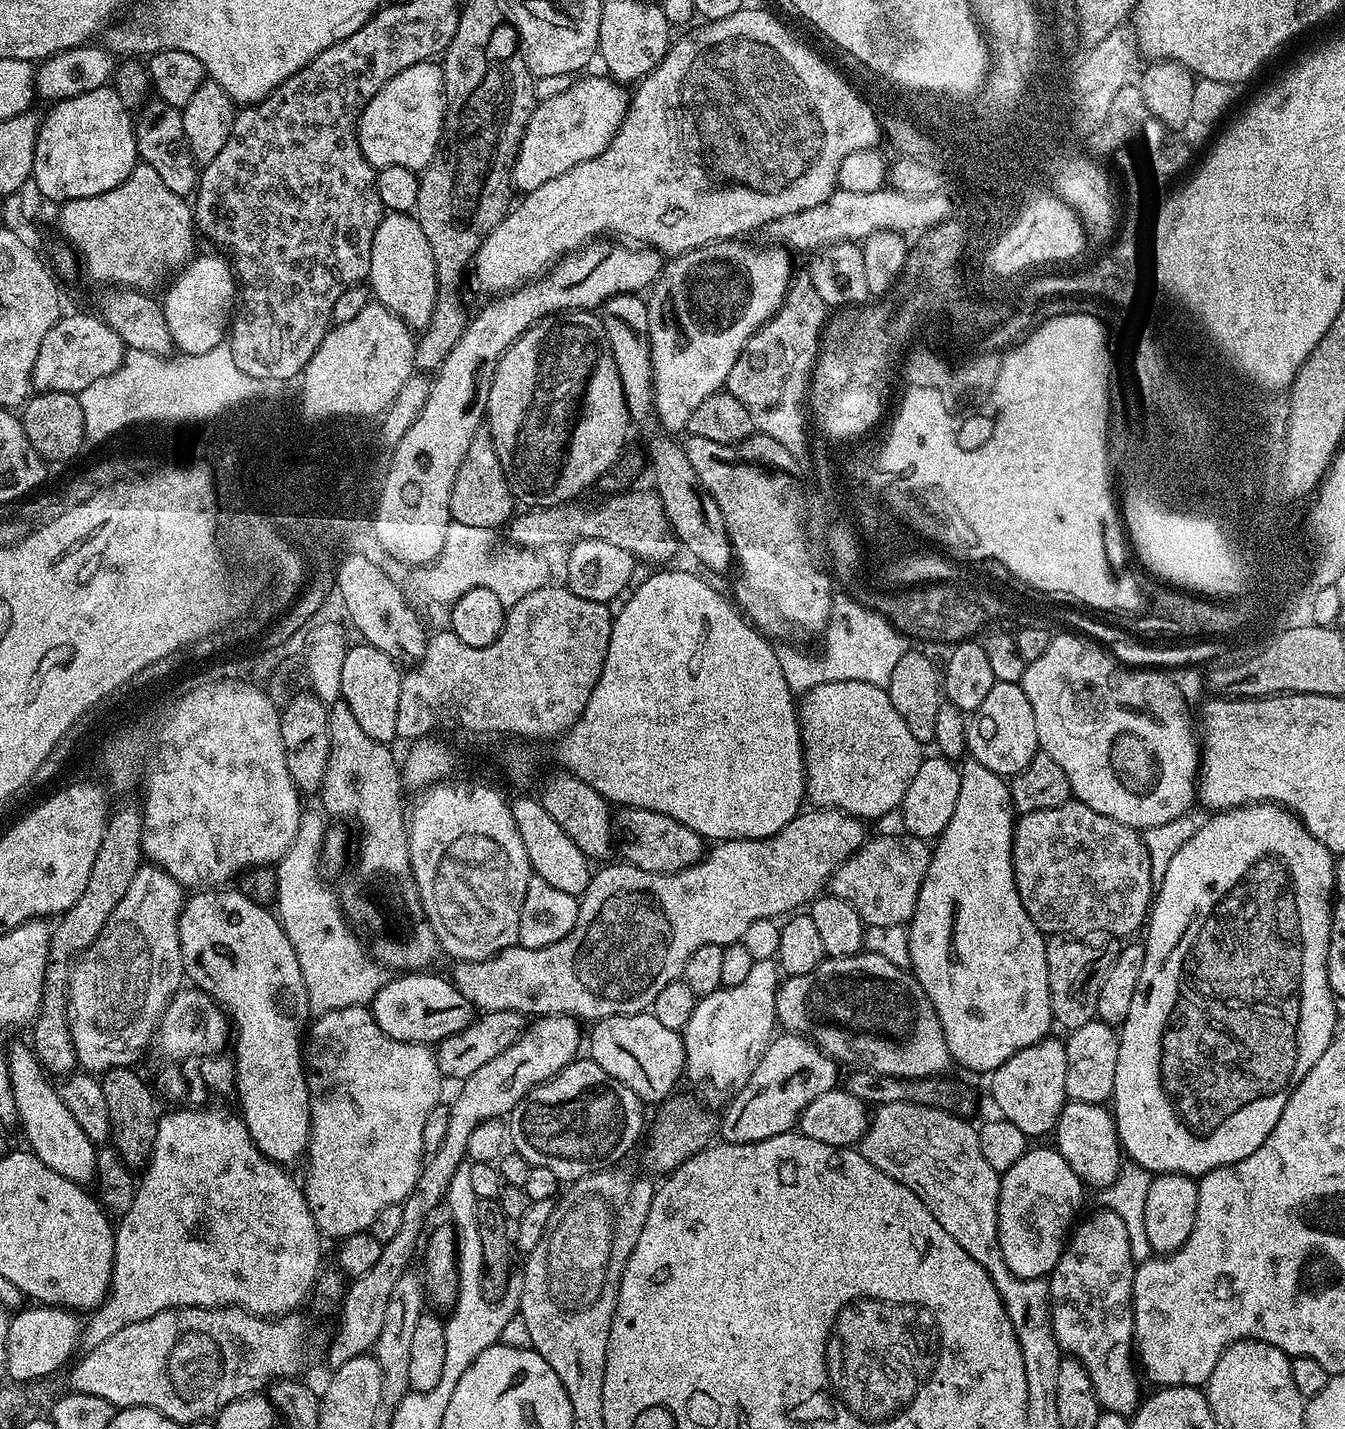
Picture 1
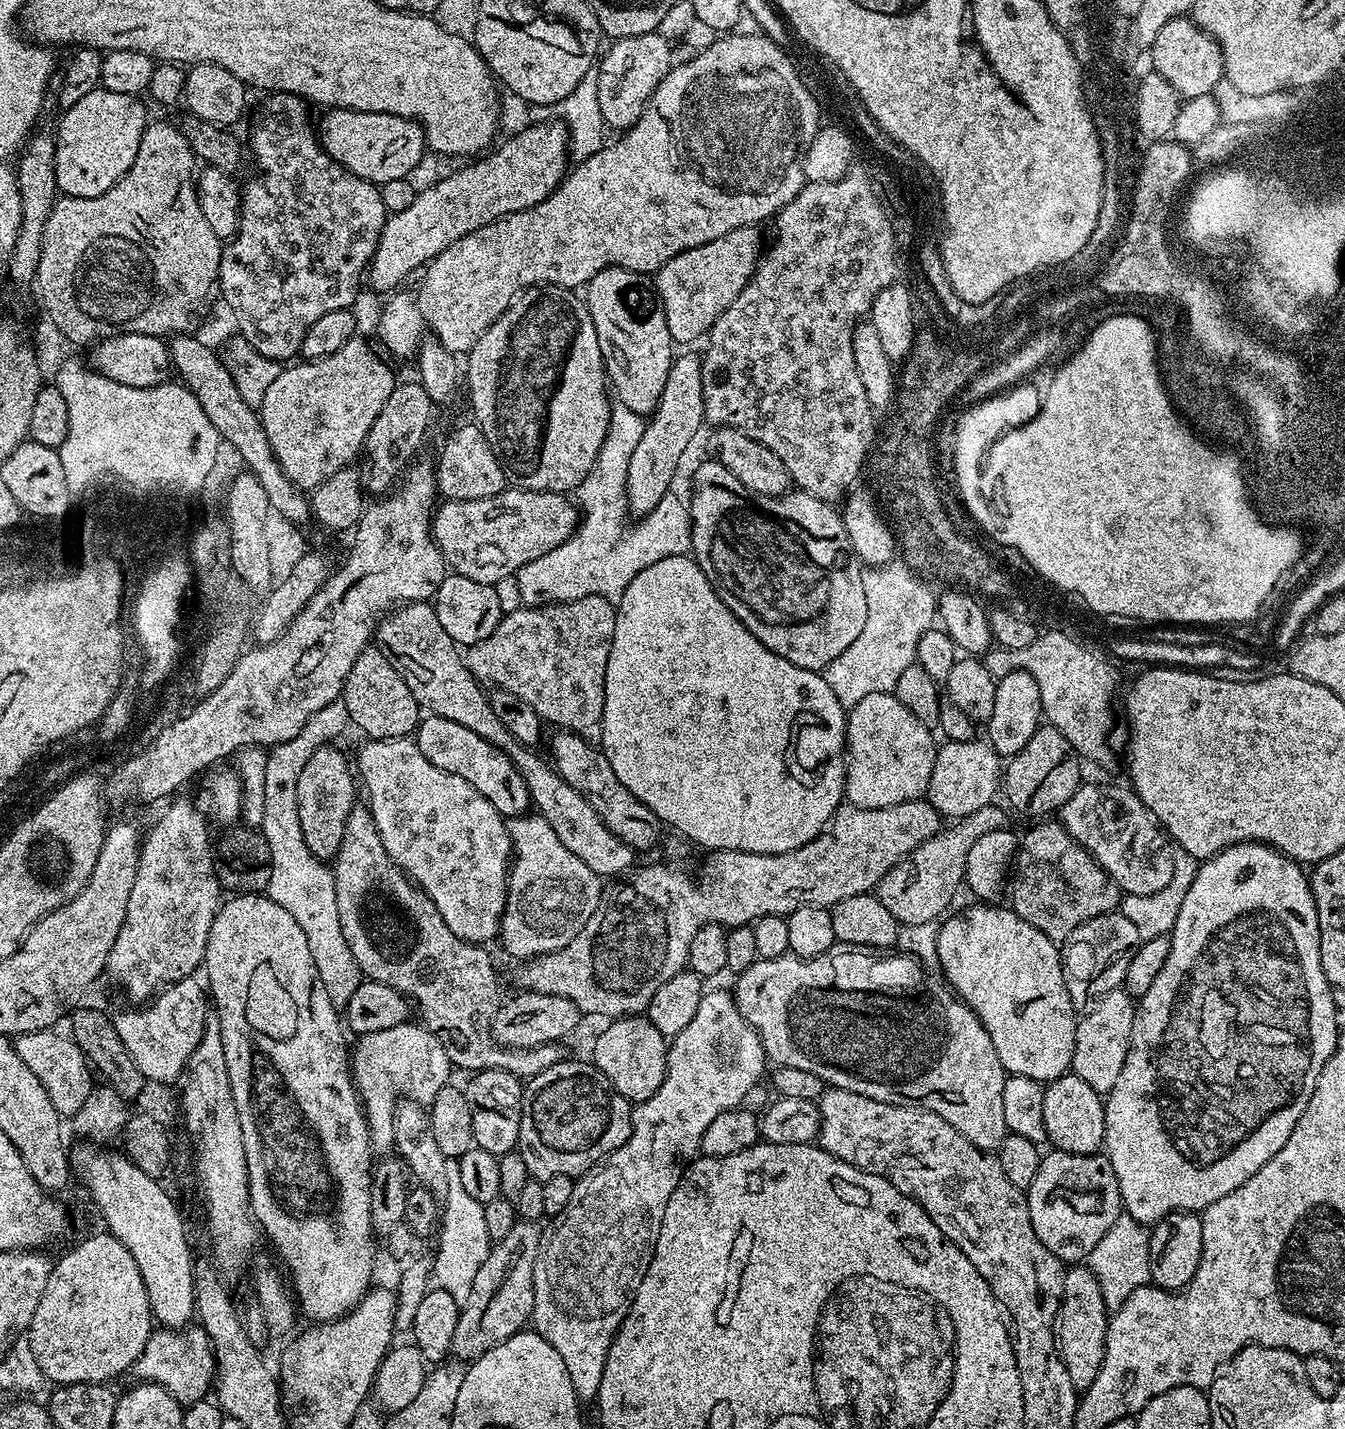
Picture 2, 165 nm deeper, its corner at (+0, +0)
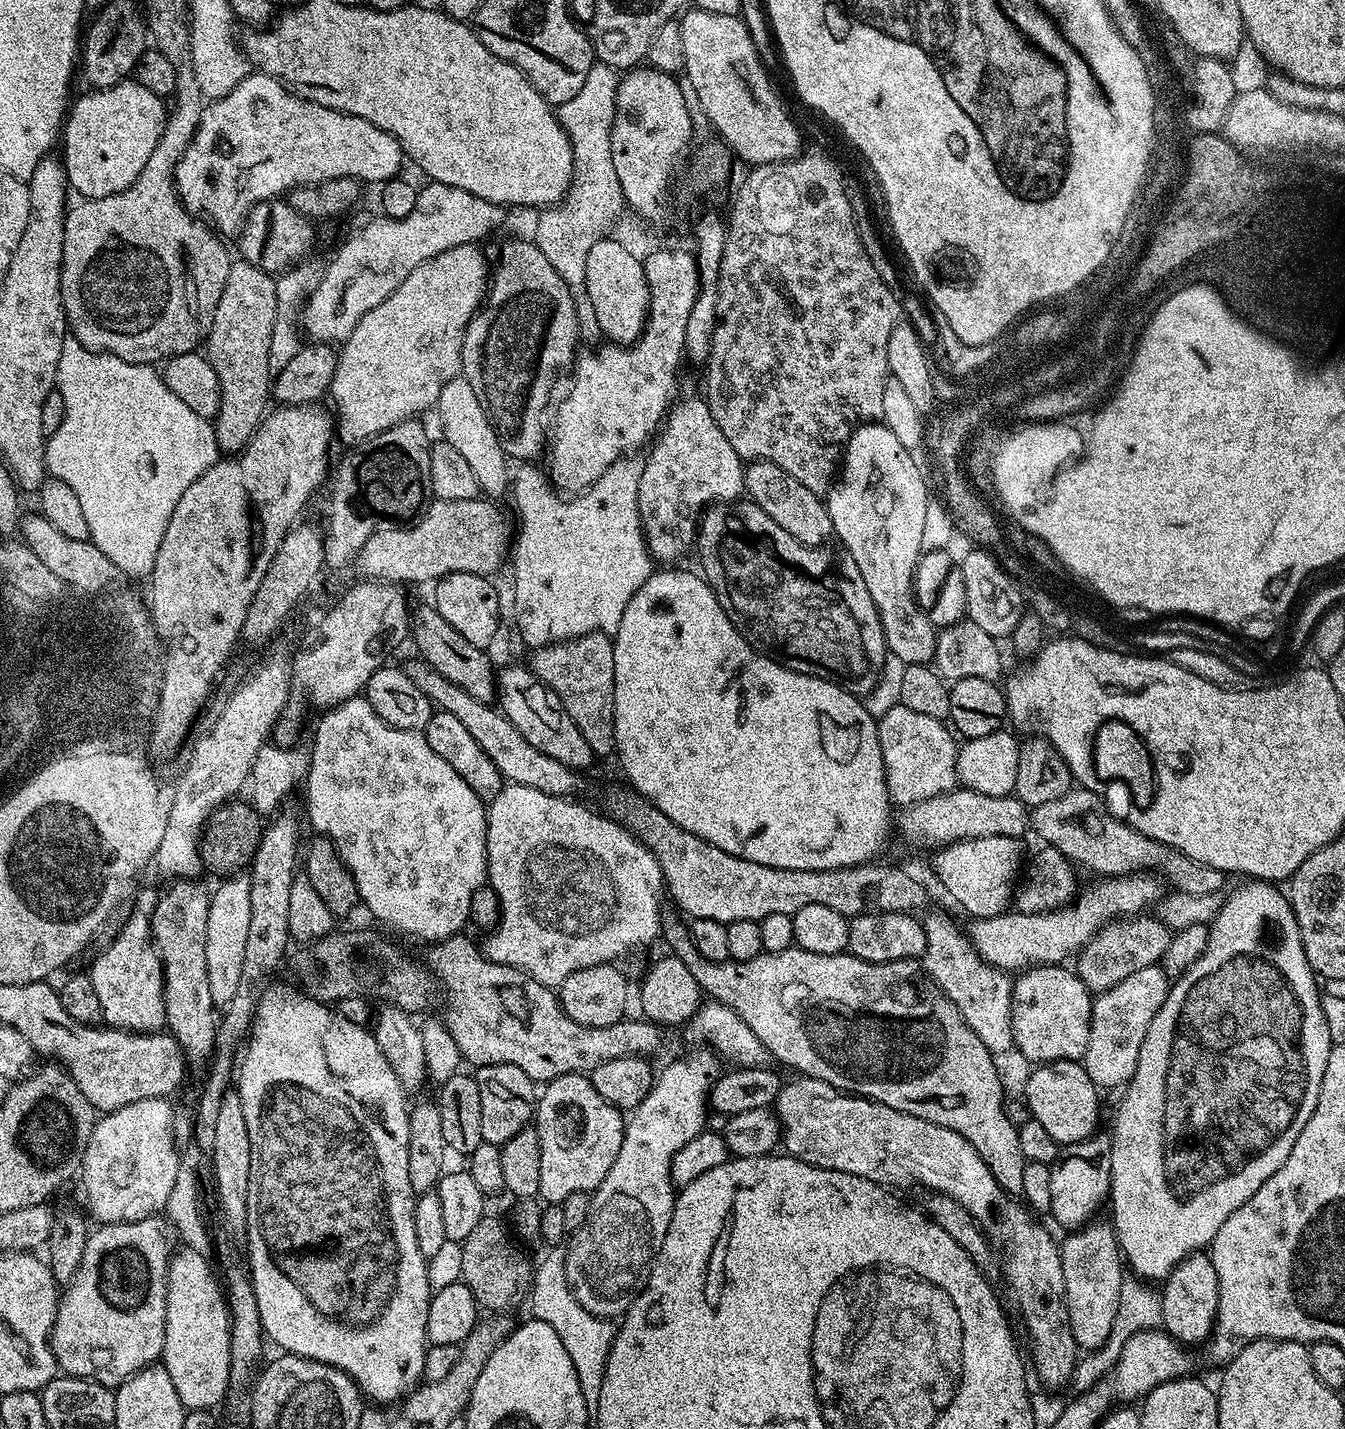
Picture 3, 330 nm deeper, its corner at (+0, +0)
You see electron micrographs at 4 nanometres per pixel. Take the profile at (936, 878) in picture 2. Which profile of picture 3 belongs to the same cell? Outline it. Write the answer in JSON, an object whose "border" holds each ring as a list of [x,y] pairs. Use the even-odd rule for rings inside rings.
{"border":[[[1074,786],[1062,794],[1062,798],[1054,798],[1054,802],[1042,802],[1042,806],[1031,809],[1030,828],[1044,839],[1043,843],[1047,847],[1056,848],[1073,865],[1081,869],[1089,868],[1097,872],[1095,875],[1100,878],[1131,876],[1134,872],[1159,874],[1165,881],[1168,879],[1177,892],[1211,896],[1221,891],[1219,888],[1226,880],[1225,873],[1214,866],[1199,864],[1177,848],[1166,846],[1154,838],[1146,838],[1146,834],[1134,830],[1124,820],[1111,816],[1100,793],[1090,788]]]}

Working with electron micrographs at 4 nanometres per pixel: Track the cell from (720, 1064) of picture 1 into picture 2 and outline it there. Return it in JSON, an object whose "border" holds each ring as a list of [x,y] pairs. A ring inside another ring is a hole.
{"border":[[[705,991],[702,1002],[698,1002],[698,1011],[695,1012],[694,1018],[686,1026],[686,1030],[682,1030],[682,1034],[671,1037],[666,1078],[662,1078],[662,1086],[658,1086],[658,1090],[654,1090],[654,1094],[650,1094],[650,1098],[646,1098],[646,1102],[635,1105],[632,1113],[630,1138],[626,1138],[626,1142],[621,1148],[614,1150],[609,1156],[605,1156],[601,1163],[579,1177],[574,1183],[574,1194],[570,1194],[570,1203],[566,1205],[566,1210],[562,1210],[562,1214],[551,1217],[547,1221],[548,1225],[546,1223],[543,1225],[538,1254],[532,1271],[531,1327],[539,1336],[546,1338],[546,1342],[550,1342],[550,1346],[554,1346],[554,1350],[558,1350],[558,1355],[562,1357],[562,1363],[566,1365],[566,1374],[570,1374],[570,1386],[574,1386],[574,1394],[577,1400],[581,1402],[595,1401],[599,1397],[600,1387],[602,1386],[602,1370],[606,1366],[606,1358],[612,1345],[612,1339],[616,1336],[621,1322],[626,1318],[628,1307],[631,1306],[634,1294],[644,1277],[644,1269],[650,1256],[650,1249],[655,1244],[656,1235],[662,1226],[662,1214],[666,1214],[666,1202],[670,1202],[670,1194],[674,1194],[678,1182],[684,1177],[684,1169],[688,1167],[693,1157],[700,1152],[702,1134],[706,1134],[706,1126],[710,1126],[710,1122],[714,1122],[714,1118],[718,1118],[718,1114],[731,1112],[743,1105],[740,1103],[747,1098],[748,1091],[763,1076],[765,1079],[764,1064],[766,1065],[766,1057],[760,1035],[748,1025],[746,1018],[742,1018],[742,1014],[736,1005],[735,995],[731,991]]]}

